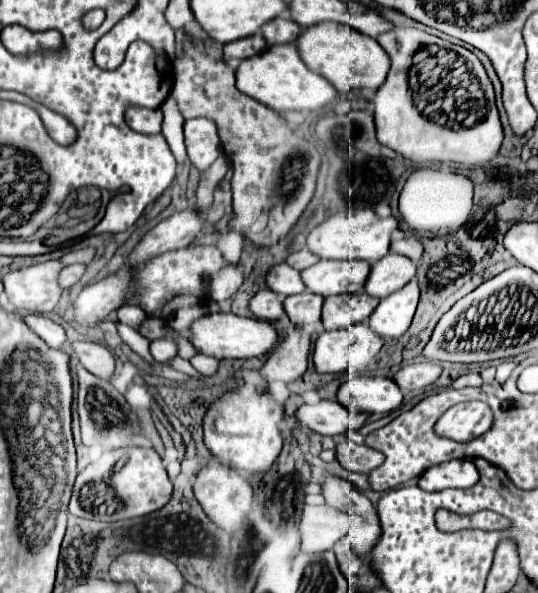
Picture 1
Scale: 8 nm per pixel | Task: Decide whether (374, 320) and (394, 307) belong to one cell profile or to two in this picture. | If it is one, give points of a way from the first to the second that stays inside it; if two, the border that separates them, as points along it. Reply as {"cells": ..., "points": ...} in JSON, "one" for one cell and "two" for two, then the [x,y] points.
{"cells":"one","points":[[384,310]]}

